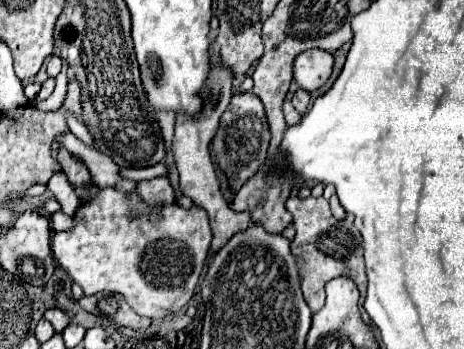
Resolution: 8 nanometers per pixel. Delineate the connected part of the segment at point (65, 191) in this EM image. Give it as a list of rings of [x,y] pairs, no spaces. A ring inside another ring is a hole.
[[[55,172],[51,176],[51,180],[47,182],[47,190],[53,192],[53,196],[61,202],[61,210],[67,214],[67,216],[73,216],[77,212],[77,208],[81,206],[81,200],[75,196],[65,172]]]

